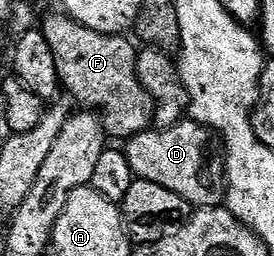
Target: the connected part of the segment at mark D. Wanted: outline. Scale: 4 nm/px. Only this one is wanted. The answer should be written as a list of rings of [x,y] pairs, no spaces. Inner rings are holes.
[[[183,120],[167,130],[151,128],[135,134],[125,143],[124,153],[131,165],[135,179],[151,182],[160,188],[168,188],[168,192],[176,192],[184,201],[194,208],[209,208],[219,205],[220,191],[226,180],[226,163],[224,161],[224,146],[213,130],[202,126],[193,120]]]

